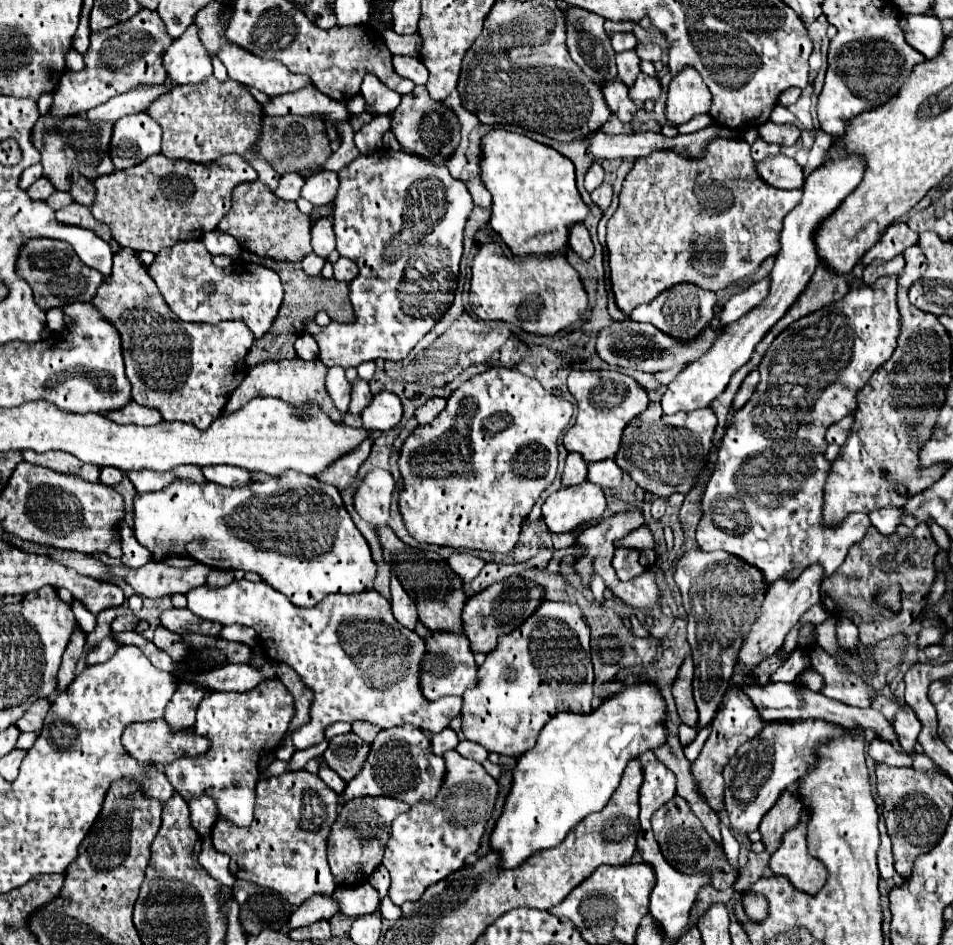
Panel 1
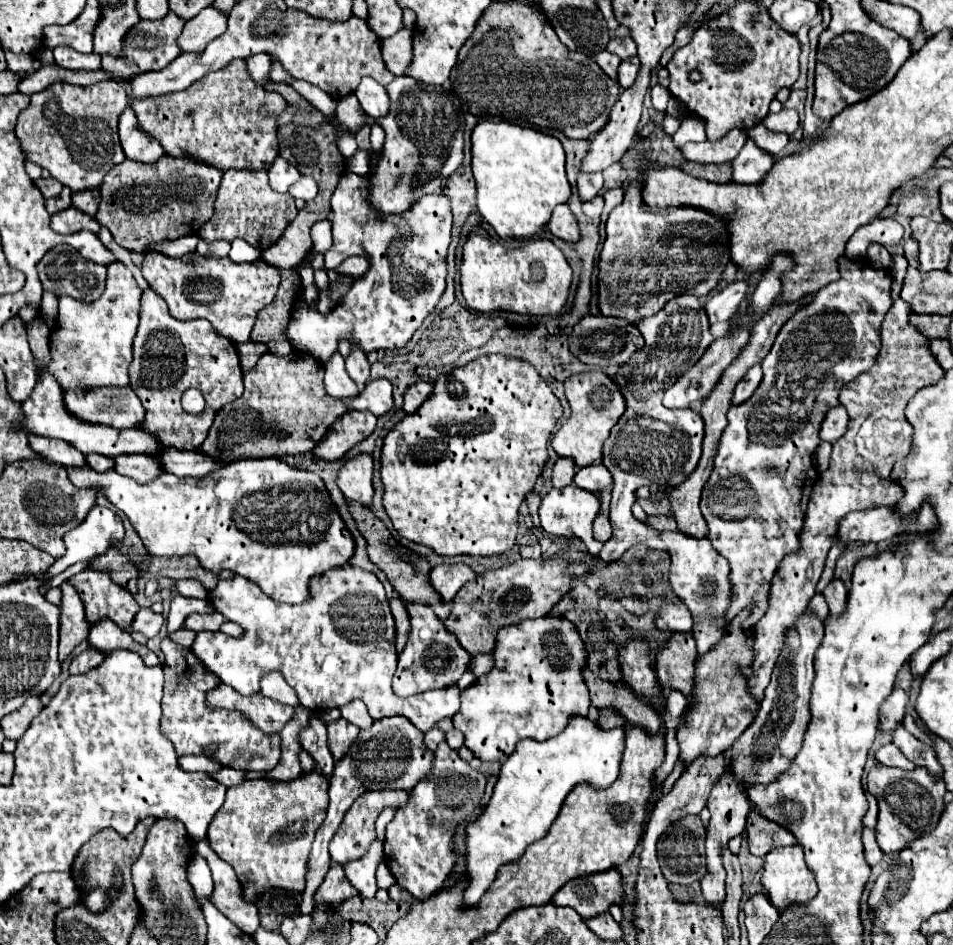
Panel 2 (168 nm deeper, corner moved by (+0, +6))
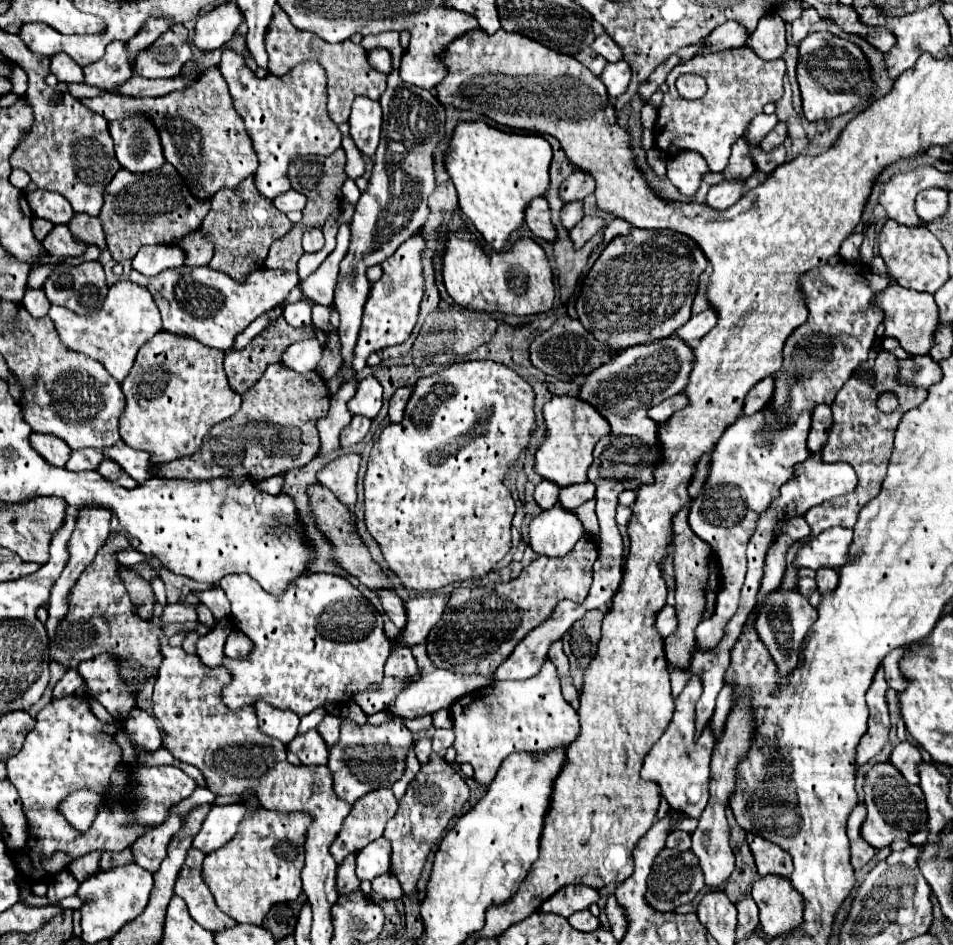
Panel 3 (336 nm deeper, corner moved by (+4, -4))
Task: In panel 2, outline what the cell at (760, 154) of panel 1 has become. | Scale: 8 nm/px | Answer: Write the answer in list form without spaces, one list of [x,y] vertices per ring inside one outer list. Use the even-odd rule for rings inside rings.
[[[762,123],[754,125],[754,129],[748,131],[748,137],[766,153],[770,153],[772,157],[778,157],[780,151],[786,147],[788,143],[788,135],[786,133],[774,133],[770,129],[766,129]]]

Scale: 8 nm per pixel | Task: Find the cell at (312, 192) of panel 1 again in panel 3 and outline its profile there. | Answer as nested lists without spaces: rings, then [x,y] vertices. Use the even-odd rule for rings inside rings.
[[[290,189],[290,191],[282,193],[282,195],[278,195],[278,197],[274,199],[274,205],[276,205],[280,211],[284,211],[284,213],[302,211],[302,209],[306,207],[306,197],[304,197],[302,193]]]

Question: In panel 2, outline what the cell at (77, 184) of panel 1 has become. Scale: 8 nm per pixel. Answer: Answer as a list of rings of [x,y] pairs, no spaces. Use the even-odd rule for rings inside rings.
[[[98,189],[96,191],[78,191],[78,193],[72,193],[72,207],[76,207],[82,213],[88,213],[90,217],[96,215],[98,203],[100,203]]]

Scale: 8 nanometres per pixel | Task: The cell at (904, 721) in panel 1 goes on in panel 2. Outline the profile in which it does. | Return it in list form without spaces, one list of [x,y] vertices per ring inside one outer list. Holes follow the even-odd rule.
[[[894,689],[890,693],[890,697],[886,697],[886,701],[882,703],[882,709],[878,713],[878,727],[880,731],[890,731],[894,729],[902,717],[904,717],[904,711],[906,711],[906,703],[908,703],[908,693],[902,691],[902,689]]]

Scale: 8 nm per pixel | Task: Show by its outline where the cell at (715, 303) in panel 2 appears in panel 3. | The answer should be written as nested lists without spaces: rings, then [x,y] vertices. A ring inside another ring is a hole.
[[[708,307],[706,311],[702,311],[698,315],[692,315],[692,319],[688,319],[688,323],[682,325],[676,331],[676,335],[680,339],[686,339],[690,345],[694,345],[692,341],[702,339],[716,323],[718,323],[718,313],[714,311],[714,307]]]

